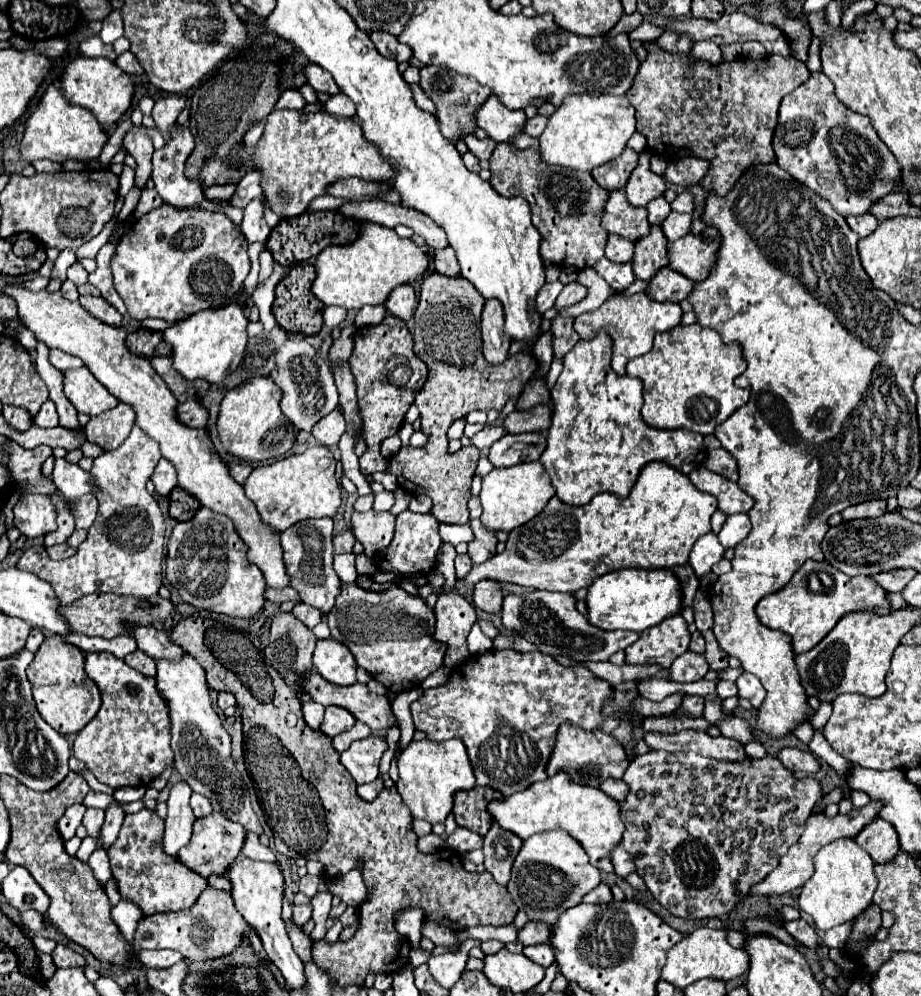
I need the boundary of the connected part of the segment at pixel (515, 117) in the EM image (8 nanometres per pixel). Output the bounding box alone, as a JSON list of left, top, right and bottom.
[474,94,526,142]

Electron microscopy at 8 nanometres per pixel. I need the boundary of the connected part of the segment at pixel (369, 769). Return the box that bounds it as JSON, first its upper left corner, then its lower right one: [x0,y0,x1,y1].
[340,734,388,784]

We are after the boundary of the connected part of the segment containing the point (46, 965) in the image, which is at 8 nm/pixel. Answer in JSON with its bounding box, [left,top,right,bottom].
[38,952,57,979]

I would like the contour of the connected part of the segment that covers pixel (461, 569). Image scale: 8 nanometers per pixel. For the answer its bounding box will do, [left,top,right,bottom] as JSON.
[456,554,472,580]

